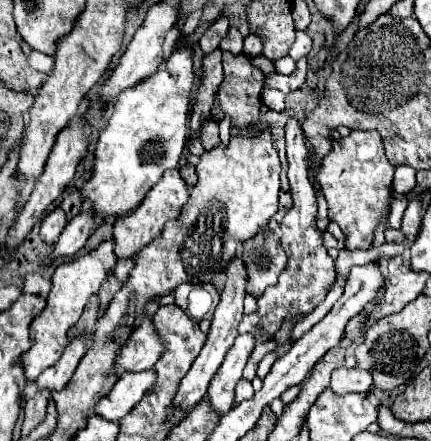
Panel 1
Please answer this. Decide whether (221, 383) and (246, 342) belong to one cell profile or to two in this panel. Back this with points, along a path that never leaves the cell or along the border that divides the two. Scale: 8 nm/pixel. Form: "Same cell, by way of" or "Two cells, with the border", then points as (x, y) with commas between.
Same cell, by way of (227, 368)

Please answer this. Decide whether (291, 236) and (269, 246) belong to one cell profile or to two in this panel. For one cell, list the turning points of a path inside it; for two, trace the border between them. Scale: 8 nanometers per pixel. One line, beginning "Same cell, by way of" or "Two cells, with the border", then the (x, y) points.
Two cells, with the border (256, 299), (264, 293), (267, 287), (276, 285), (280, 274), (286, 269), (288, 257), (282, 248), (281, 240)

